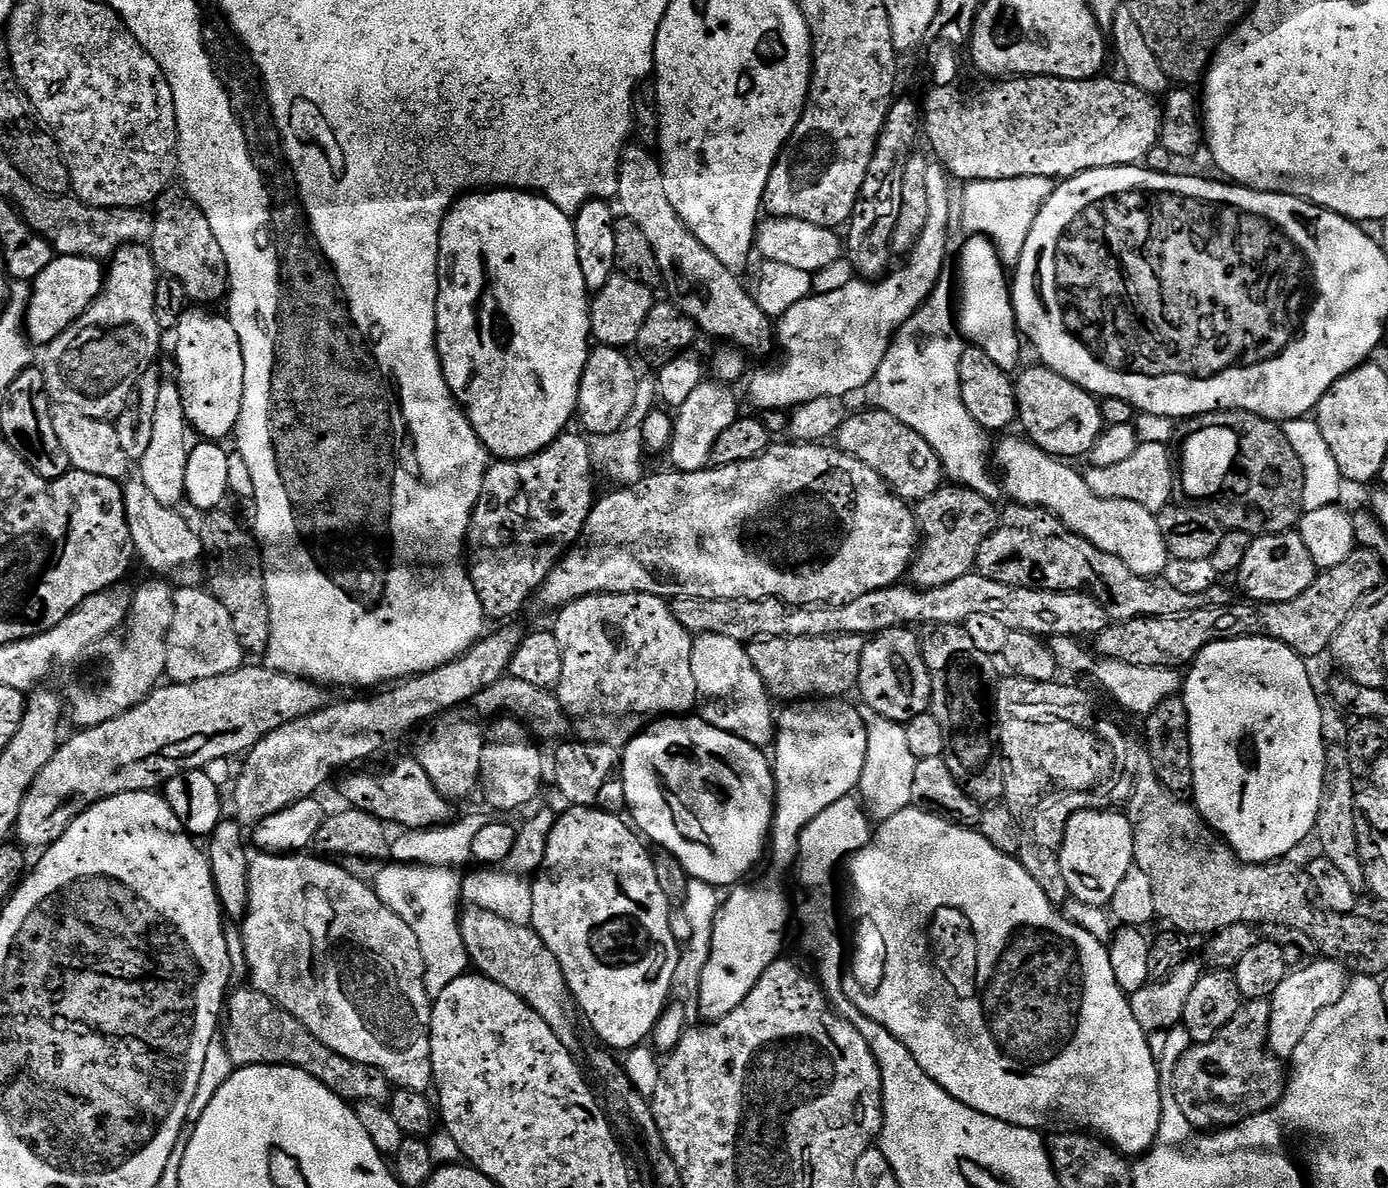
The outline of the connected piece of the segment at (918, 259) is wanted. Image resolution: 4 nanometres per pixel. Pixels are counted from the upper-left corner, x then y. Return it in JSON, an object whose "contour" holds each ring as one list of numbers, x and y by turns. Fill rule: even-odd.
{"contour":[[930,162,926,166,926,197,927,197,927,217,926,226,923,227,921,237,918,238,917,244,913,246,912,251,906,256,904,265,895,272,895,270,889,271,883,278,866,281,859,278,852,278,849,284,844,284,841,288,832,288,829,292,819,294,813,294,807,296,802,302,798,302,798,306,794,306,790,310,786,310,784,316,779,317,778,323,774,328,774,336,778,341,780,340,780,352,784,357,781,358,780,364,772,364,769,368,760,368,753,374,750,382,750,400,752,403,757,404,760,408,785,408,785,410,791,410,797,408,799,404,805,404,810,402,814,398,822,398,823,396,839,396,841,398,848,398,851,392,858,393,864,390,869,383,871,383,875,376,878,374,878,368,882,364,882,360,886,356,888,347,891,346,893,336,899,331,904,323,912,316,912,313,919,310,920,305,924,303,924,300,930,295,939,282,942,271,945,269,944,259,948,256,948,227,954,224,954,196,952,200,952,188,950,183,950,177,945,172,942,165,939,162]]}

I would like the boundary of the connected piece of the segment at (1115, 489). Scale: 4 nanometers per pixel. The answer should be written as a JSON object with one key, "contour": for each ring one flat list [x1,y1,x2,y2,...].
{"contour":[[1140,444,1130,454,1130,458,1117,462,1115,466,1105,468,1089,467,1083,473,1086,486,1094,490,1104,500,1125,500,1126,502,1138,502,1138,506,1146,506,1146,510,1160,513,1173,503,1174,480,1174,456,1170,453,1167,444]]}

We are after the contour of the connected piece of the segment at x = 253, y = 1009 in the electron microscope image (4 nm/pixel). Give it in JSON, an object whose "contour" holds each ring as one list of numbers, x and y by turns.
{"contour":[[240,986,227,997,222,1013,222,1041,236,1068,250,1066,290,1066,310,1074,326,1090,338,1094,338,1098,355,1106,358,1104,389,1103,394,1091,393,1085,374,1066,362,1066,334,1054,326,1042,318,1042,294,1014,282,1010,266,994,256,991,252,986]]}

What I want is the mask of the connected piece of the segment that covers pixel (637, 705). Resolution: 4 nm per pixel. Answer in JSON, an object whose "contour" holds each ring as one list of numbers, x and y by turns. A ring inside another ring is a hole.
{"contour":[[645,592,617,596,587,596,559,609,554,625,558,646,562,646,562,678,558,695,568,723,575,735,590,744,605,744,623,749,637,734,661,718,676,718,697,707,694,674,690,670,691,632,674,618,672,605,665,597]]}

